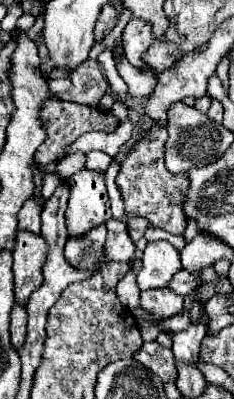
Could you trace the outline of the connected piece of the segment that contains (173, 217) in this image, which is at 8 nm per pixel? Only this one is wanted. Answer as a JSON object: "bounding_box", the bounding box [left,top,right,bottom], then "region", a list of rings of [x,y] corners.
{"bounding_box":[117,130,187,234],"region":[[[149,130],[143,138],[133,146],[121,170],[117,174],[117,186],[125,200],[125,212],[129,216],[141,216],[149,220],[149,226],[157,226],[167,230],[169,234],[183,234],[187,226],[187,218],[181,214],[181,198],[185,198],[187,176],[171,174],[165,168],[165,140],[167,130]]]}

